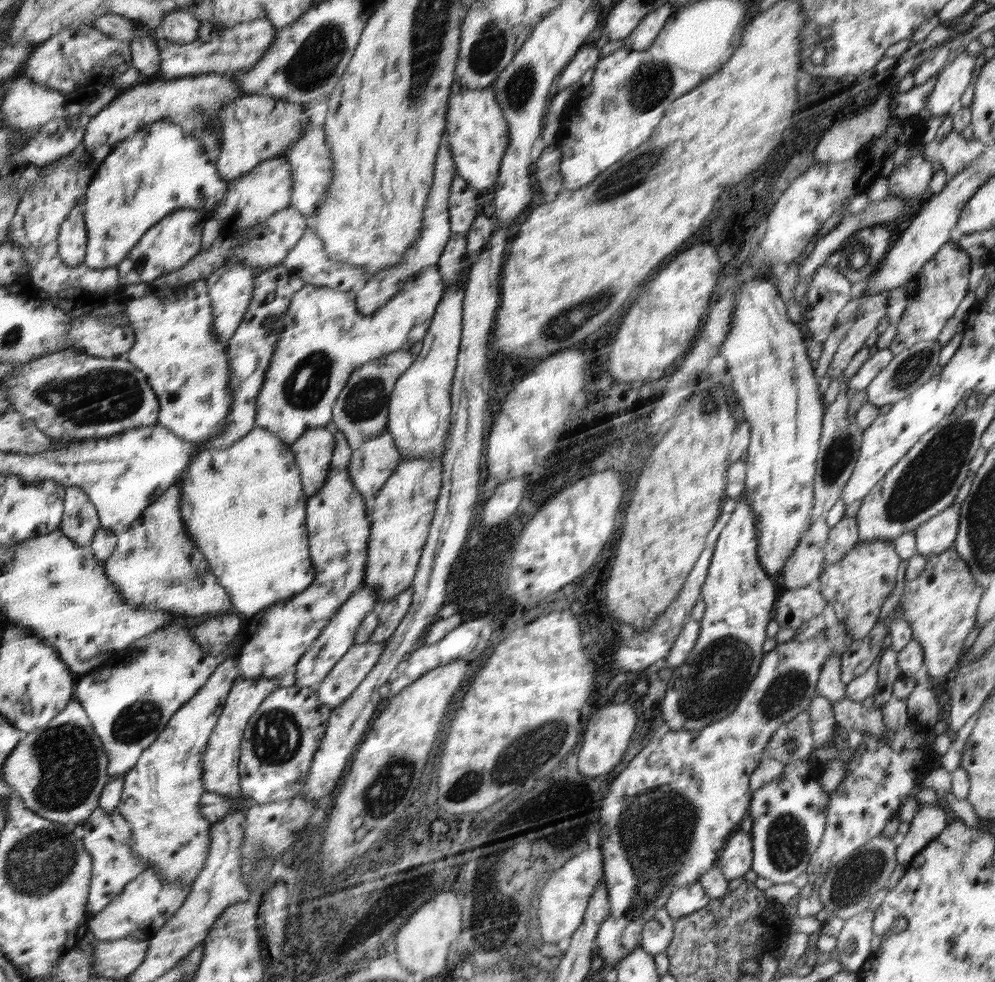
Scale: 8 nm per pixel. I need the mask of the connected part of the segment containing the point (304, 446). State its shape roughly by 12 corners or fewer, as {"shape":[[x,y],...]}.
{"shape":[[310,429],[289,445],[303,491],[319,492],[331,472],[335,437]]}

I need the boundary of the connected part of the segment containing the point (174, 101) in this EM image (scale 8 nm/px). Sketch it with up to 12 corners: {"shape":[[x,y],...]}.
{"shape":[[219,73],[139,82],[91,117],[82,145],[113,148],[168,120],[214,156],[207,120],[242,95]]}

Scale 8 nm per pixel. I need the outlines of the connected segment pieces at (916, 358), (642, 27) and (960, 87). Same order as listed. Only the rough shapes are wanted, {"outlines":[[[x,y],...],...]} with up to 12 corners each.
{"outlines":[[[938,340],[894,355],[866,388],[880,408],[911,395],[934,376]],[[664,4],[650,12],[624,39],[636,51],[651,48],[674,8]],[[962,50],[938,74],[926,106],[953,113],[972,82],[976,57]]]}

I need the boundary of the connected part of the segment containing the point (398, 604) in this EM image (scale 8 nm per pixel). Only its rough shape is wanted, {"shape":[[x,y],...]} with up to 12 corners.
{"shape":[[413,588],[379,605],[379,623],[370,642],[396,632],[412,604]]}

